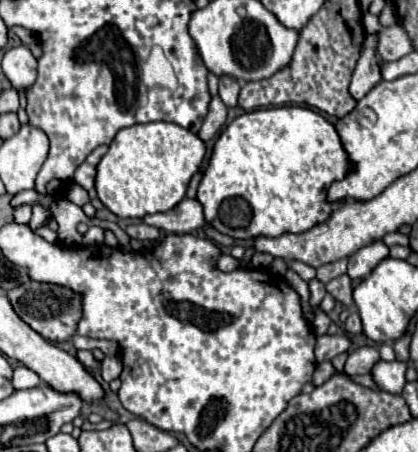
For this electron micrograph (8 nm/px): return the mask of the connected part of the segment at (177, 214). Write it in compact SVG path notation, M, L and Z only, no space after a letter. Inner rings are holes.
M184 197L174 209L170 209L166 213L146 215L144 223L154 225L154 227L162 229L164 233L190 233L190 231L196 231L196 229L208 225L208 221L204 219L200 201L190 199L190 197Z

